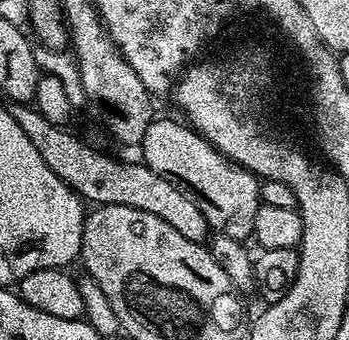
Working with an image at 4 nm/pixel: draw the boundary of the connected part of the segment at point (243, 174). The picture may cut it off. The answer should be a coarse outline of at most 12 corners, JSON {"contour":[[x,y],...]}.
{"contour":[[153,119],[141,162],[215,232],[249,240],[259,176],[185,122]]}

